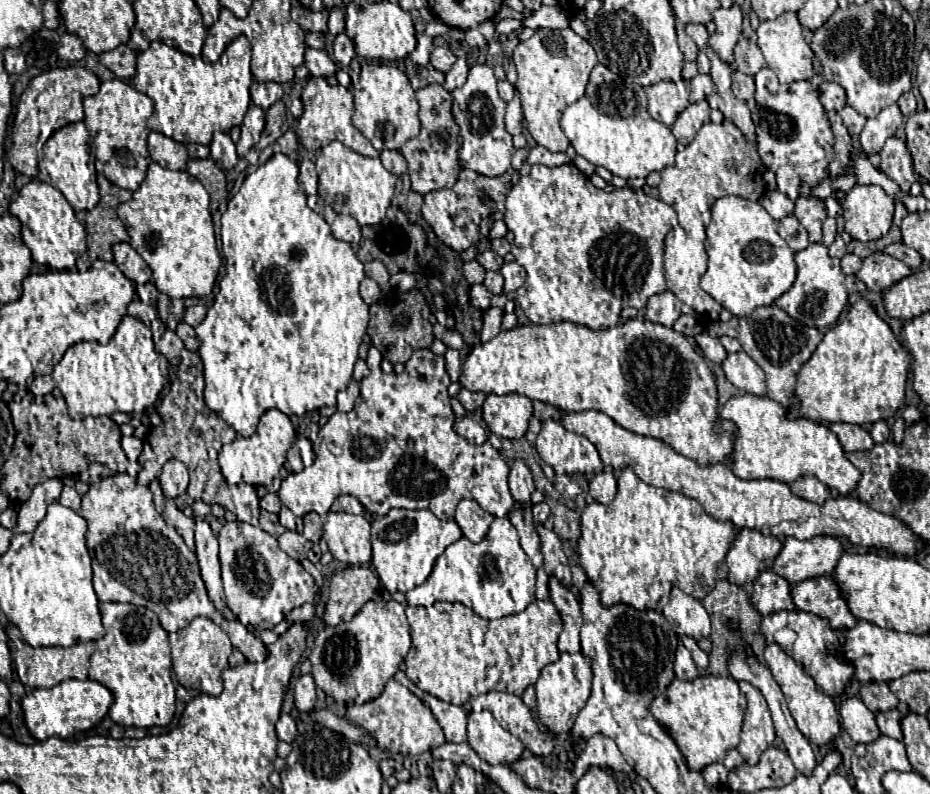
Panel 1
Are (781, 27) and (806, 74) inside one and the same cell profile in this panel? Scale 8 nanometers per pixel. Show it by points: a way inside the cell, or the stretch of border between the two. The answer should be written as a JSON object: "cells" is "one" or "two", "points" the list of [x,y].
{"cells":"one","points":[[790,49]]}

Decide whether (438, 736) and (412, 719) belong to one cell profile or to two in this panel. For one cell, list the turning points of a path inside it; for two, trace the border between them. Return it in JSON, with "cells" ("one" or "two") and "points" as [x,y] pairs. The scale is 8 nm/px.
{"cells":"one","points":[[425,732]]}

